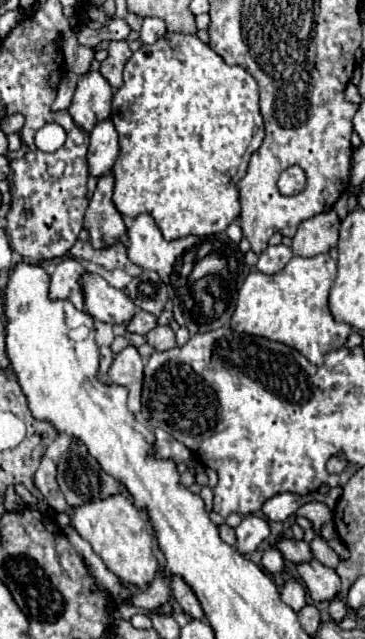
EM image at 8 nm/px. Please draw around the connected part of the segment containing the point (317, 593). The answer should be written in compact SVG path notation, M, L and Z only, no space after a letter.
M311 558L309 562L295 564L299 576L305 580L309 594L315 602L321 600L333 600L337 592L341 590L341 580L335 570L323 566L317 558Z

